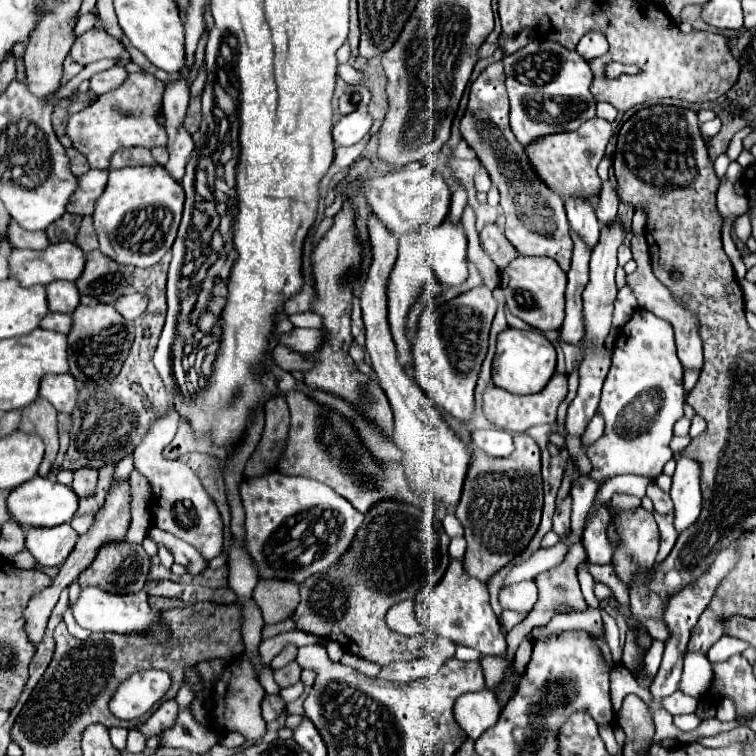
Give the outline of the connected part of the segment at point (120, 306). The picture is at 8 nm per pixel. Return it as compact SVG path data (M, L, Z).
M128 292L124 296L120 296L114 302L114 308L126 318L126 320L136 320L144 310L146 310L146 296L142 296L140 292Z

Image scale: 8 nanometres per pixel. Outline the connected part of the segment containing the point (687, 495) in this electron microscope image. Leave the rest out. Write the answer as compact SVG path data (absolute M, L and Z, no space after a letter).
M686 456L678 460L670 496L674 502L674 526L678 532L682 532L690 524L694 524L702 508L700 464L696 460L690 460Z

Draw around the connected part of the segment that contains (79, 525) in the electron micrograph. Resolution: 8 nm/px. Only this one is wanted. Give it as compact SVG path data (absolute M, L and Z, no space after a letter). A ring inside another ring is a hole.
M86 514L86 516L74 516L74 520L70 524L72 524L72 528L74 528L76 534L84 534L90 528L92 522L94 522L94 516Z

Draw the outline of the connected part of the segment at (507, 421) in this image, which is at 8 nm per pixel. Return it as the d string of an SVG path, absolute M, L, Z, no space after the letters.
M554 374L550 378L550 382L542 388L542 392L536 394L512 394L504 388L498 386L488 386L482 394L484 404L484 416L496 426L496 428L504 428L504 430L512 430L512 432L524 432L528 430L528 426L536 426L536 424L554 424L556 422L556 410L560 406L560 398L564 400L568 392L568 376L566 374Z

